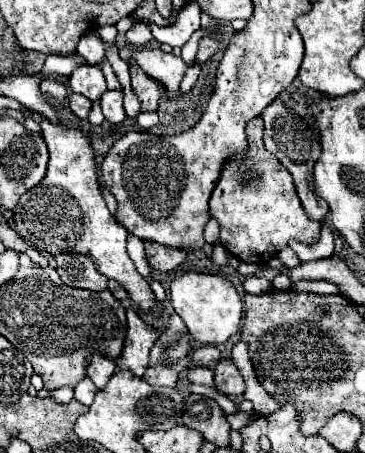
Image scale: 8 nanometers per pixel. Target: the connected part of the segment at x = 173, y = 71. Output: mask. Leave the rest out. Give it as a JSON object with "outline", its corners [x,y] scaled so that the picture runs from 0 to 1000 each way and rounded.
{"outline":[[[340,99],[329,104],[329,126],[340,135],[356,135],[367,143],[378,143],[395,161],[405,161],[416,174],[444,179],[460,192],[460,214],[482,219],[482,196],[493,192],[493,179],[510,161],[510,139],[471,121],[471,117],[449,117],[433,104],[356,104]]]}

